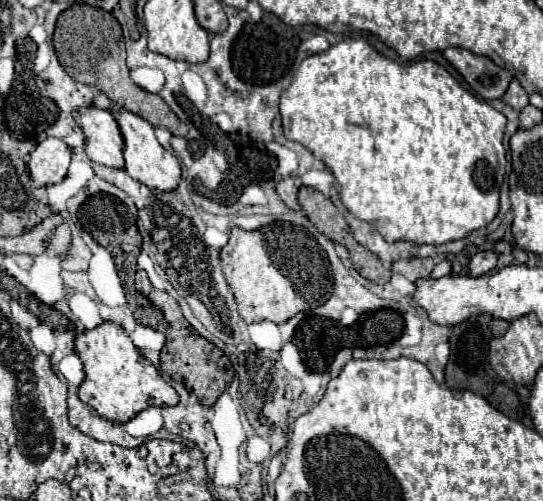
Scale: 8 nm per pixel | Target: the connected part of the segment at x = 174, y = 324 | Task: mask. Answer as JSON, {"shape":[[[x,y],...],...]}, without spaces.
{"shape":[[[138,271],[136,273],[136,289],[146,295],[166,317],[166,321],[170,323],[170,329],[166,333],[166,345],[160,353],[160,369],[170,375],[172,373],[172,361],[176,361],[178,357],[178,375],[182,377],[184,381],[184,387],[186,387],[186,381],[188,381],[188,391],[192,395],[198,397],[198,401],[204,405],[204,407],[212,407],[216,403],[216,399],[228,389],[232,377],[234,377],[234,367],[232,363],[228,361],[228,357],[216,347],[212,345],[210,341],[206,341],[204,337],[198,337],[198,333],[194,333],[194,329],[190,327],[190,323],[186,321],[186,317],[182,315],[182,309],[180,305],[176,303],[176,299],[172,299],[168,293],[164,291],[158,291],[158,289],[152,289],[152,283],[146,275],[146,271]]]}

